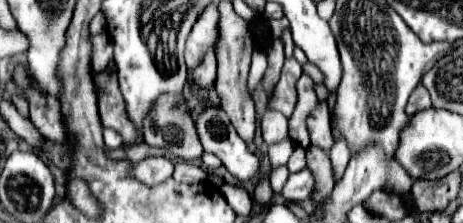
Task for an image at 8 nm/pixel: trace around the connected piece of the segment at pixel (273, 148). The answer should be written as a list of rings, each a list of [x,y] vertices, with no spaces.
[[[286,138],[282,142],[276,142],[276,144],[270,144],[268,146],[268,156],[270,156],[272,168],[286,164],[290,154],[292,154],[292,150],[294,150],[294,142],[290,138]]]

